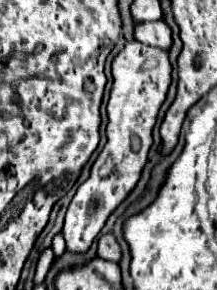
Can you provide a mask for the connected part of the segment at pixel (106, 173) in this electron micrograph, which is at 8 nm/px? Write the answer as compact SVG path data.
M130 41L112 61L114 85L108 99L108 127L106 127L106 145L100 151L98 159L90 169L90 177L78 187L72 197L66 219L64 219L64 237L66 249L86 251L94 237L104 227L108 215L126 199L140 179L140 171L146 163L148 149L152 145L152 127L156 123L160 105L166 99L170 87L172 65L168 61L168 51Z

